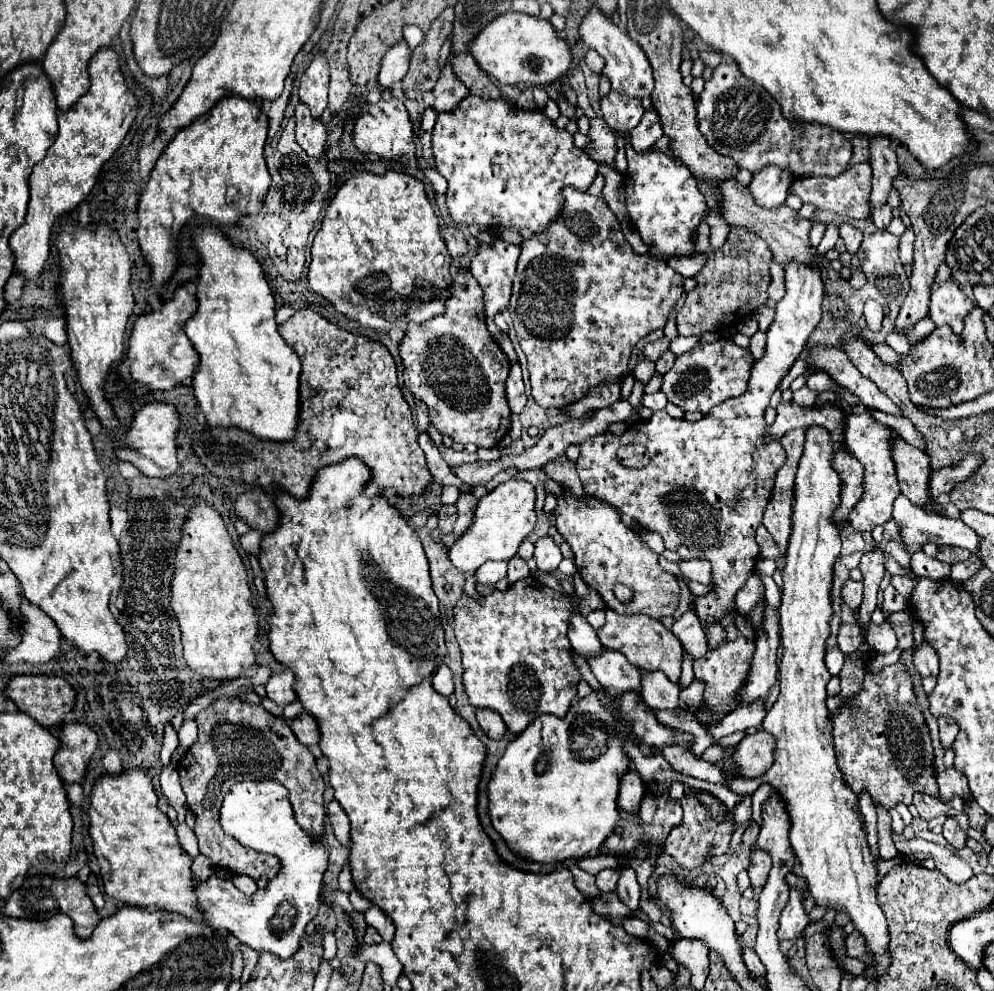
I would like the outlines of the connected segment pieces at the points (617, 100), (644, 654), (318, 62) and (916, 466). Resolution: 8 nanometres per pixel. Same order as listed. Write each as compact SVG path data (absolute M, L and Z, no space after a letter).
M610 90L608 96L600 98L600 106L603 119L608 126L622 134L636 128L644 114L644 108L638 98L632 98L614 90Z
M606 608L606 624L598 632L598 638L600 638L604 648L622 652L638 668L642 668L646 672L660 670L660 672L664 672L668 676L670 682L678 682L680 680L682 648L680 648L676 636L672 636L670 630L664 628L660 620L654 620L650 616L640 616L640 614L624 616L624 614L616 614L610 608Z
M318 54L306 68L300 84L300 100L310 108L314 118L320 118L328 106L330 68L324 54Z
M896 436L894 448L892 448L894 464L896 464L896 476L900 480L900 492L912 500L912 504L920 508L934 510L942 514L942 508L930 500L928 486L930 486L930 460L924 452L918 448L912 448L904 438Z

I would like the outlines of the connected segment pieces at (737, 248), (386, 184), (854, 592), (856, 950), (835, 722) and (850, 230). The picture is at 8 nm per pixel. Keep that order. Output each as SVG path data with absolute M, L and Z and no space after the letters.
M728 236L724 246L716 252L710 252L706 266L696 274L696 288L688 292L684 306L678 310L678 332L680 336L694 336L704 332L718 332L720 328L732 326L738 320L750 316L758 306L766 302L766 290L770 286L770 264L772 252L764 240L754 236Z
M362 172L346 180L332 198L322 226L312 244L312 262L308 268L310 288L324 296L340 314L378 332L392 328L406 330L410 322L426 322L444 312L444 300L450 296L450 254L440 236L438 218L426 198L424 184L400 172L384 176Z
M846 580L846 584L840 590L840 596L842 596L842 604L856 610L862 604L862 582Z
M856 930L846 938L846 950L848 950L848 956L850 958L858 958L864 964L870 964L872 958L874 958L870 952L864 950L864 940L862 940L862 936Z
M902 662L888 664L878 672L866 670L862 688L840 702L836 712L830 714L830 724L838 768L856 796L868 792L874 806L886 810L900 802L910 806L914 792L938 798L930 732L916 700L912 676Z
M840 224L840 238L846 242L846 250L850 254L856 254L862 244L862 232L850 224Z

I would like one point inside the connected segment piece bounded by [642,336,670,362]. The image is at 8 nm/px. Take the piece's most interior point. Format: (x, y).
(653, 351)

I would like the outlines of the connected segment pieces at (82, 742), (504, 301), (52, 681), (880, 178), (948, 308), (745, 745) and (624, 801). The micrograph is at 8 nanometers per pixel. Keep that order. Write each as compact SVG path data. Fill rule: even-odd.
M62 722L60 748L54 754L54 766L64 782L82 782L86 764L92 758L98 736L88 724Z
M500 238L492 240L488 246L478 244L478 250L470 264L470 272L484 290L486 318L494 318L496 312L508 306L518 256L520 248Z
M14 676L6 684L4 694L18 706L20 712L32 716L40 726L48 730L56 728L56 724L64 720L64 716L74 708L74 698L76 698L76 692L60 676Z
M876 136L870 140L870 164L874 170L870 202L872 202L872 208L876 208L886 202L886 196L892 190L892 178L898 176L900 172L898 158L890 144L890 138Z
M948 280L942 284L930 286L930 306L928 314L936 322L936 326L948 324L952 332L962 332L964 316L974 308L972 300L958 288L956 282Z
M760 730L756 734L748 734L736 748L736 764L744 768L744 778L762 776L774 760L776 740L772 734Z
M628 770L620 778L620 792L618 792L618 806L626 812L638 812L640 800L644 796L644 782L636 770Z

